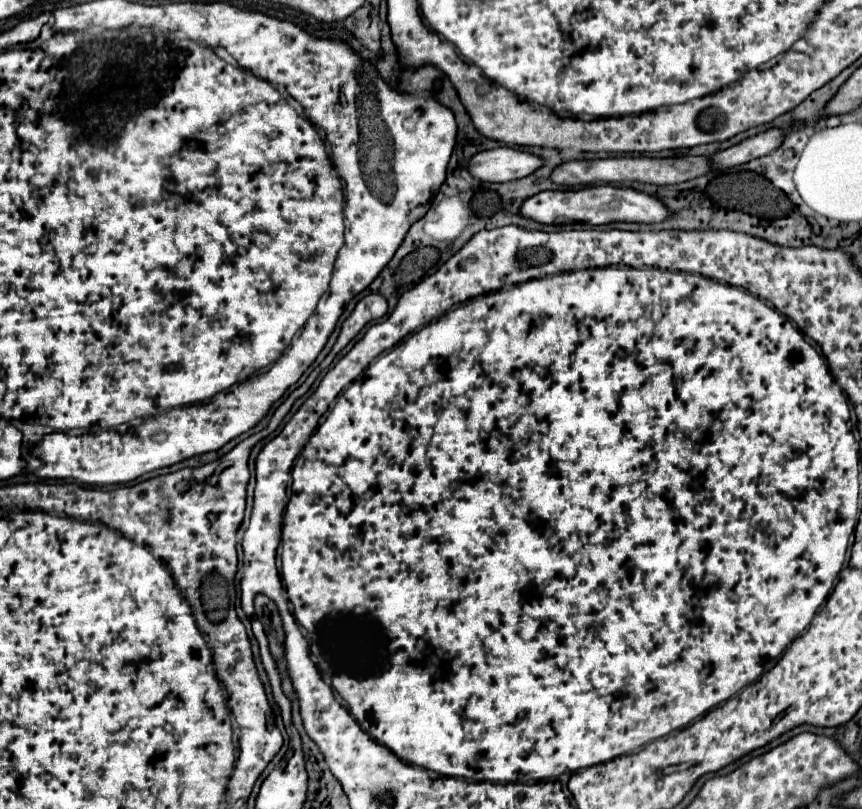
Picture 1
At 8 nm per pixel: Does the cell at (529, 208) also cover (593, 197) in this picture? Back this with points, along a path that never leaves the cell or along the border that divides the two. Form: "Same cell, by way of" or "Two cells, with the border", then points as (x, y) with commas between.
Same cell, by way of (592, 200)

